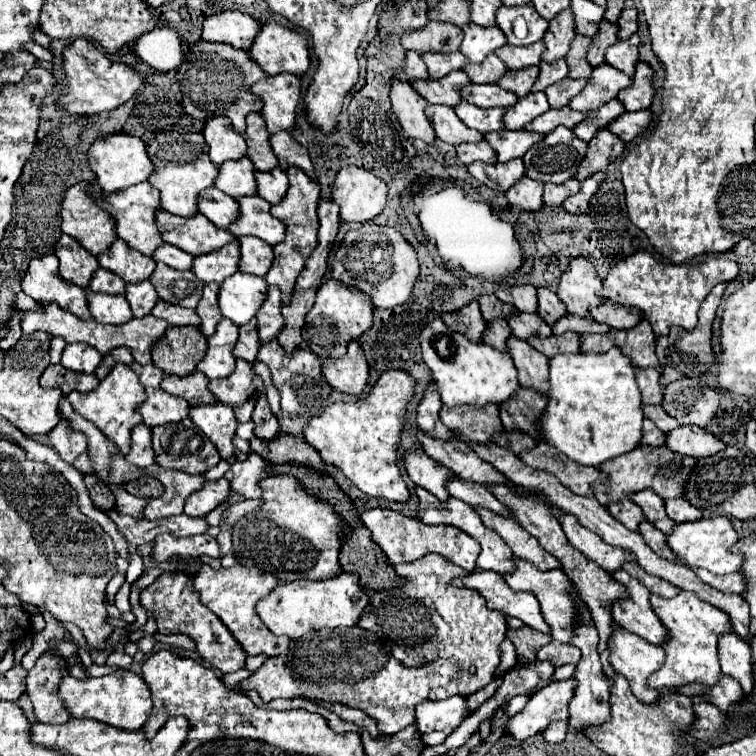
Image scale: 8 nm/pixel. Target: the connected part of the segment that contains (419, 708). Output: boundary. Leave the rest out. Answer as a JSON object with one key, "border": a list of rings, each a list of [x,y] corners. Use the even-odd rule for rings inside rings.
{"border":[[[450,697],[444,701],[422,701],[416,705],[416,729],[422,743],[440,745],[466,719],[466,699]]]}

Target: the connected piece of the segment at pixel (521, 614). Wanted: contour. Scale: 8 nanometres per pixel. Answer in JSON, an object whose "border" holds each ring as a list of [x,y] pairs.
{"border":[[[472,571],[470,575],[452,579],[452,585],[456,587],[466,587],[466,589],[474,589],[478,591],[490,609],[496,609],[504,615],[512,615],[522,619],[526,625],[530,625],[532,629],[538,629],[542,633],[550,633],[550,627],[546,625],[542,611],[540,611],[540,603],[536,601],[536,597],[532,593],[516,593],[512,591],[506,581],[502,579],[500,573],[492,573],[492,571]]]}

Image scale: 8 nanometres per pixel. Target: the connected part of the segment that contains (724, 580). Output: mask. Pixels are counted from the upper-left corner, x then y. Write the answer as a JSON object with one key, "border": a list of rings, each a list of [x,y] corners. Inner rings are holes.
{"border":[[[694,569],[696,575],[710,587],[726,593],[742,593],[744,591],[744,577],[740,573],[728,573],[728,575],[714,575],[704,569]]]}

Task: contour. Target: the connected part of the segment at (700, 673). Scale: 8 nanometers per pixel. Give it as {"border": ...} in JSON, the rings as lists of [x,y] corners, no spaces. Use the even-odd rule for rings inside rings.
{"border":[[[680,591],[672,599],[664,597],[650,597],[650,605],[656,611],[658,619],[668,629],[668,639],[664,641],[666,661],[658,673],[652,673],[648,679],[650,689],[664,689],[682,685],[688,681],[704,681],[706,685],[714,685],[720,677],[720,663],[718,663],[718,635],[730,631],[730,619],[724,611],[700,601],[690,591]]]}

